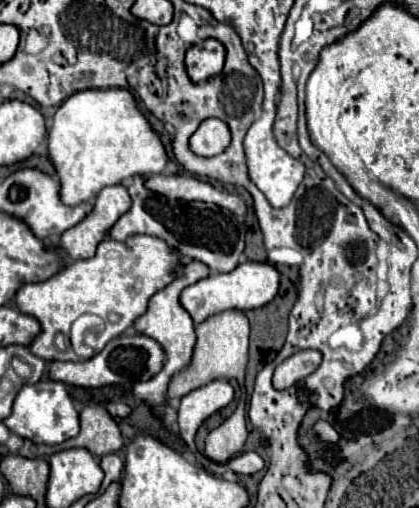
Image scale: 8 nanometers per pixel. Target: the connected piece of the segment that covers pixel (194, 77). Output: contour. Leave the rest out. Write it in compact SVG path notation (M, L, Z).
M202 40L186 50L186 72L188 78L198 84L210 76L216 76L222 72L224 66L224 46L218 40Z

